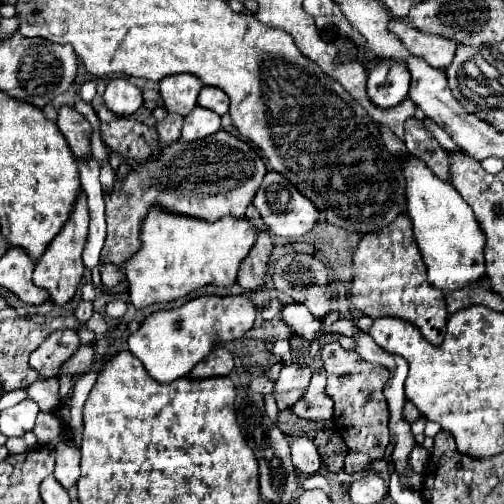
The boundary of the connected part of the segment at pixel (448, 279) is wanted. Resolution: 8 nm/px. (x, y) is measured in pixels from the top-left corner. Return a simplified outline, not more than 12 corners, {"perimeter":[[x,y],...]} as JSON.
{"perimeter":[[415,156],[407,214],[443,292],[485,280],[469,204]]}

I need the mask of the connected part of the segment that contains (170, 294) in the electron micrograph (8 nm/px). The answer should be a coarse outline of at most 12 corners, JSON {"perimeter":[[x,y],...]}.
{"perimeter":[[153,208],[121,270],[141,310],[233,286],[257,240],[245,218]]}

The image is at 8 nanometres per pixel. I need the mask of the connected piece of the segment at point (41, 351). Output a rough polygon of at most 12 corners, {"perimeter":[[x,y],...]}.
{"perimeter":[[57,330],[31,354],[31,368],[43,378],[81,346],[75,330]]}

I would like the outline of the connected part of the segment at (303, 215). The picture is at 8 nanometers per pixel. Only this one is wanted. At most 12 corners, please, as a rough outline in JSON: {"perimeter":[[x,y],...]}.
{"perimeter":[[269,170],[253,198],[271,234],[307,234],[319,218],[309,198]]}

